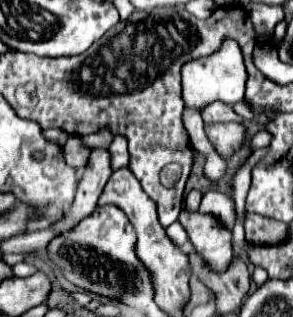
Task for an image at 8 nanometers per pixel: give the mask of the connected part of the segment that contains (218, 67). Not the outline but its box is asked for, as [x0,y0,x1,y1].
[183,40,247,112]

